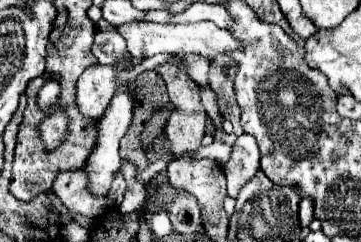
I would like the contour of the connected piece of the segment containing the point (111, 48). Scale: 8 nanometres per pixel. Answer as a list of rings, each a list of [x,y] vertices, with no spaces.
[[[96,32],[92,54],[98,60],[98,64],[112,64],[125,56],[125,66],[136,66],[142,59],[131,56],[126,49],[126,42],[116,32]]]

